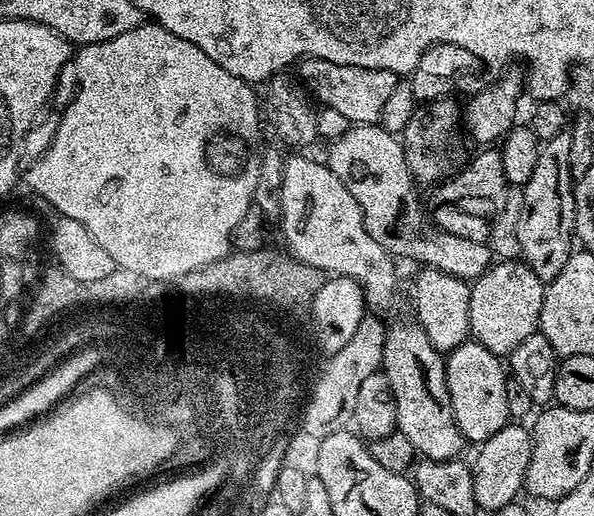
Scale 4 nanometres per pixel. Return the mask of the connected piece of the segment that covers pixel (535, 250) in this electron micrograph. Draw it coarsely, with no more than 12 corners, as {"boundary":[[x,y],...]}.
{"boundary":[[572,140],[542,146],[521,187],[520,258],[543,284],[576,242]]}

